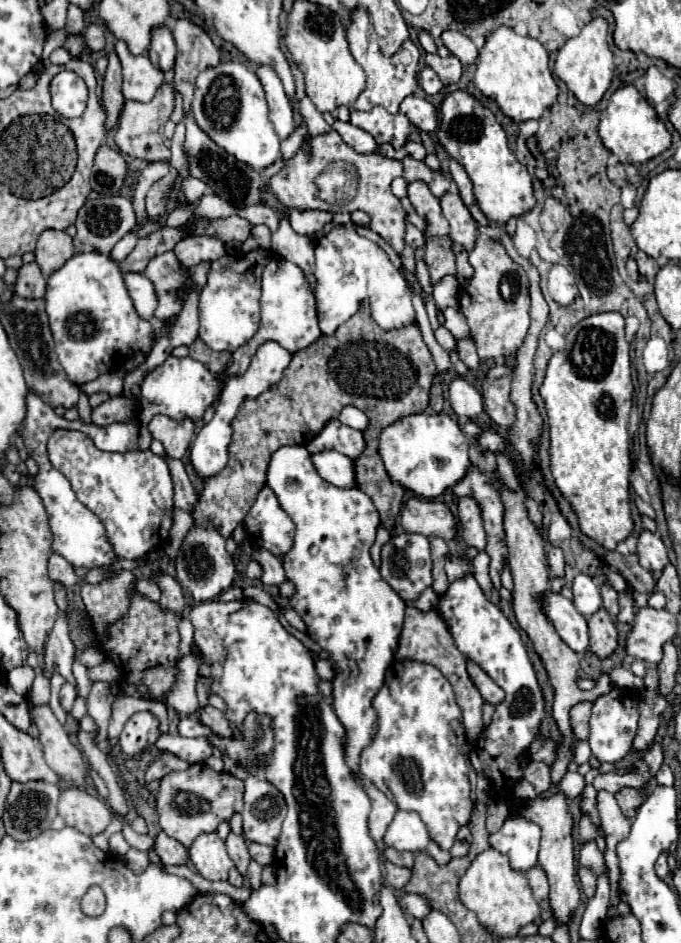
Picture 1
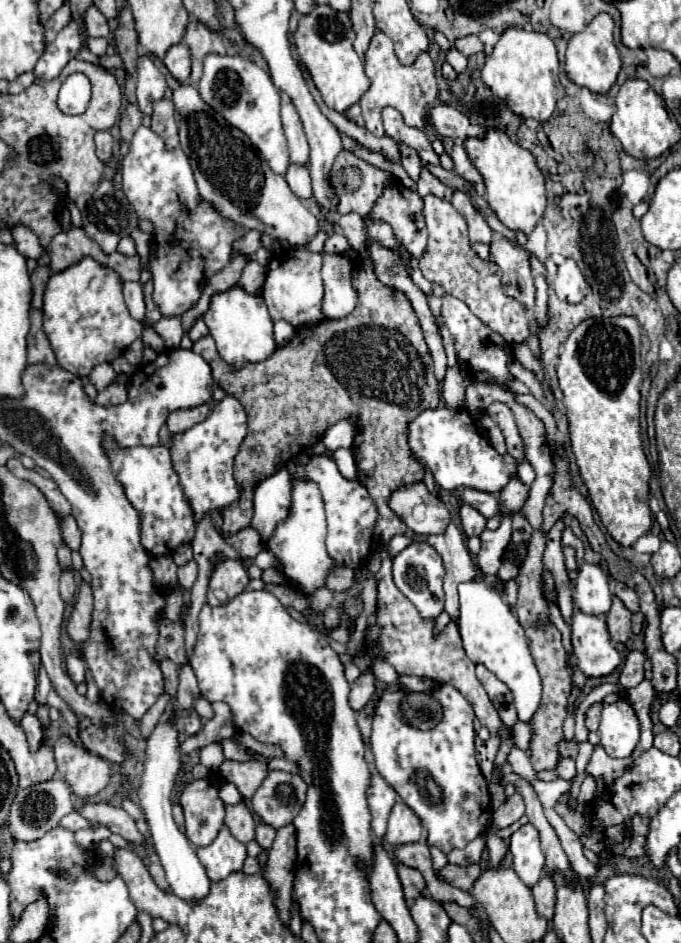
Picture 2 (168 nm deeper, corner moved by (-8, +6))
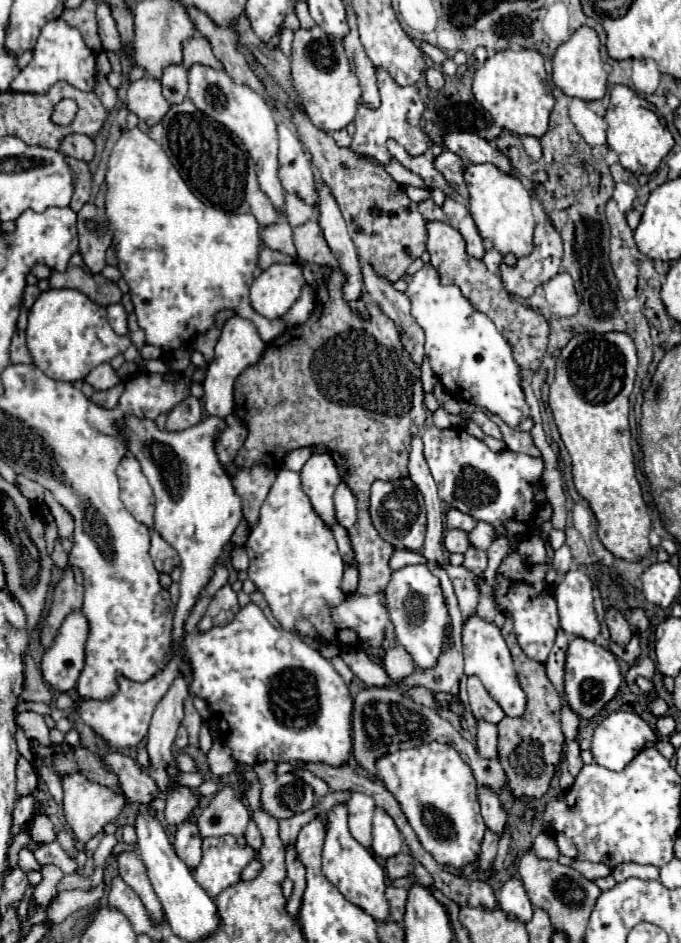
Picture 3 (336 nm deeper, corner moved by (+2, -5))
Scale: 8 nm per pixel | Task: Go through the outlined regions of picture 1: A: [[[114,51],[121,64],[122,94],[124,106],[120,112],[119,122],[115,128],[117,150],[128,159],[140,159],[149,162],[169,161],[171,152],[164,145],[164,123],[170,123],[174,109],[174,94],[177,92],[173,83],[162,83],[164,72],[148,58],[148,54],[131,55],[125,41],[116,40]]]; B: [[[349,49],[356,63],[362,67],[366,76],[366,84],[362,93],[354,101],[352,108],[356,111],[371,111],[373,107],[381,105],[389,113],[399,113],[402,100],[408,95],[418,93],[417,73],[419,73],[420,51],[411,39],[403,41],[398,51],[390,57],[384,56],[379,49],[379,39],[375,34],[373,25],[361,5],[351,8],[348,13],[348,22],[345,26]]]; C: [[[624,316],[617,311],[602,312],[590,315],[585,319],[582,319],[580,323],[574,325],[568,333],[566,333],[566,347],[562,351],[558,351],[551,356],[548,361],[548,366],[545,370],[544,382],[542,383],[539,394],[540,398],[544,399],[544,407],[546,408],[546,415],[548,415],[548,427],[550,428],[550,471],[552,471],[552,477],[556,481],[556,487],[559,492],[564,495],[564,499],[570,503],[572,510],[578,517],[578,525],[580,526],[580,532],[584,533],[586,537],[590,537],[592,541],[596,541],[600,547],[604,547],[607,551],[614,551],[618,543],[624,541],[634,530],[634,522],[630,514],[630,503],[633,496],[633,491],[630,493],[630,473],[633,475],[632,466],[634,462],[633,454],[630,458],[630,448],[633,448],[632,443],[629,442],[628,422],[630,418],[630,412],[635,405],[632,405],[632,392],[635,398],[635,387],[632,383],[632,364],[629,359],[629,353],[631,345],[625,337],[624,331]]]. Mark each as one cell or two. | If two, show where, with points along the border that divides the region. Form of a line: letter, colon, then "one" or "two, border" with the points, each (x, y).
A: two, border (163, 84), (149, 100), (125, 100)
B: one
C: one

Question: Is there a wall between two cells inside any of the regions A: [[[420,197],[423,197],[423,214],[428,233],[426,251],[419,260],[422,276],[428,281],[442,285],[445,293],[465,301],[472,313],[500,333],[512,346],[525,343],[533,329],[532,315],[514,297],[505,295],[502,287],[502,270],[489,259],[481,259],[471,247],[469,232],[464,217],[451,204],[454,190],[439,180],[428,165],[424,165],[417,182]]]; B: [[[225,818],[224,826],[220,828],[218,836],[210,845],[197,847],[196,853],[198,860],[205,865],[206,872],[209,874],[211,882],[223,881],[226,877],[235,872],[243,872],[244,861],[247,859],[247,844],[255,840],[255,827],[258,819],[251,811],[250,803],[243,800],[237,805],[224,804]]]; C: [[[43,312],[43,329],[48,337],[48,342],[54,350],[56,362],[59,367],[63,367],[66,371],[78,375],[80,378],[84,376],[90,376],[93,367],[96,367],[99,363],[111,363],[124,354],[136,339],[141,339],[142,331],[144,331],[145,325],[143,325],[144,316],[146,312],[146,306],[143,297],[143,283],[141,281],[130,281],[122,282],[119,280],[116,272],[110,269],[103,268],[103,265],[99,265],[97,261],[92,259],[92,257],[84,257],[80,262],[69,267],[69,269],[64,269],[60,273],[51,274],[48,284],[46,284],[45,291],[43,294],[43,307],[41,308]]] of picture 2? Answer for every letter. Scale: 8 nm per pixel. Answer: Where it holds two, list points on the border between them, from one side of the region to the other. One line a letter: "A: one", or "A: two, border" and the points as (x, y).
A: two, border (423, 197), (434, 194), (450, 202)
B: two, border (225, 825), (239, 840), (246, 844)
C: two, border (123, 282), (121, 287), (122, 298), (127, 311), (136, 320), (142, 322)

